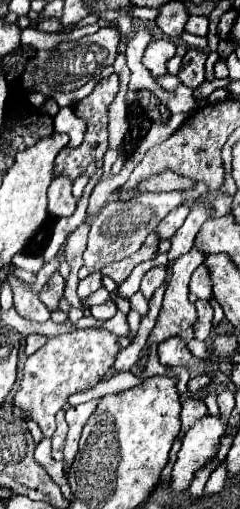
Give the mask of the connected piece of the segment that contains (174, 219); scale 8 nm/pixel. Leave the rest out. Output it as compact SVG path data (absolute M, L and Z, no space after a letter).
M184 204L178 206L178 208L174 208L174 210L170 210L170 212L166 214L166 218L164 218L164 220L158 224L158 228L156 228L158 238L160 238L160 240L168 240L168 238L172 238L172 234L184 224L188 212L190 212L190 208L184 206Z

